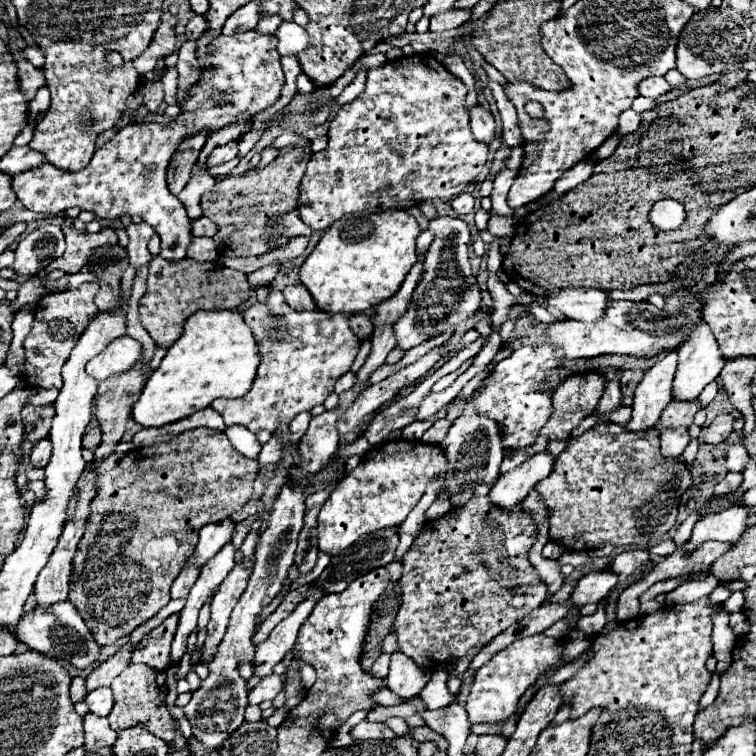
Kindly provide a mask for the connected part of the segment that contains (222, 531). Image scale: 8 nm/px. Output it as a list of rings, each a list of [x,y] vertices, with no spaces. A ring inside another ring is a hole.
[[[227,517],[219,523],[205,525],[199,533],[199,543],[197,543],[193,555],[189,557],[189,561],[195,561],[197,565],[205,565],[215,553],[219,553],[223,549],[223,545],[231,543],[233,531],[235,531],[235,523],[231,517]]]

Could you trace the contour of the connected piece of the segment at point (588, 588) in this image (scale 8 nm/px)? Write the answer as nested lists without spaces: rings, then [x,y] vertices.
[[[609,569],[587,573],[577,583],[577,587],[571,595],[571,601],[579,607],[583,607],[587,603],[599,603],[609,595],[609,591],[617,585],[617,581],[619,581],[619,577]]]

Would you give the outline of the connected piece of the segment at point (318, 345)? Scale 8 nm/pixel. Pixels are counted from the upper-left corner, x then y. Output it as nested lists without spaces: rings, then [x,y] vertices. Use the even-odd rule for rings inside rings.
[[[271,291],[265,303],[251,305],[243,313],[243,319],[253,331],[253,337],[255,337],[259,353],[261,353],[261,363],[259,363],[257,377],[255,377],[253,387],[247,393],[247,397],[213,401],[211,407],[223,417],[225,425],[229,425],[229,427],[243,425],[251,433],[261,431],[261,429],[273,433],[273,431],[277,431],[279,423],[291,425],[295,415],[299,415],[303,411],[311,411],[315,405],[323,405],[327,395],[333,393],[335,381],[351,369],[351,365],[359,353],[361,339],[355,337],[355,333],[351,331],[347,315],[331,315],[331,313],[323,313],[323,311],[317,311],[317,313],[315,311],[295,311],[287,305],[283,293],[279,293],[279,291]]]

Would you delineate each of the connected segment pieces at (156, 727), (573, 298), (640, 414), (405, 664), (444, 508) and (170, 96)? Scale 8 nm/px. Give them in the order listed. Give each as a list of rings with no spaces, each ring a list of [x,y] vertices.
[[[129,665],[110,685],[115,705],[109,713],[109,723],[113,731],[123,731],[135,725],[147,727],[151,733],[159,733],[159,739],[171,743],[173,741],[173,727],[171,727],[171,715],[167,711],[165,699],[167,699],[167,683],[163,671],[153,671],[143,665]]]
[[[563,289],[547,297],[547,301],[563,311],[567,319],[597,321],[605,315],[609,295],[601,289]]]
[[[677,351],[667,353],[655,367],[651,367],[641,383],[635,389],[633,397],[633,413],[631,421],[627,423],[629,431],[645,431],[655,425],[671,401],[671,387],[673,387],[673,377],[677,371]]]
[[[403,653],[391,655],[391,667],[389,667],[385,685],[401,699],[407,701],[407,699],[417,697],[423,691],[423,687],[429,683],[429,679],[431,679],[431,673],[425,673],[407,655]]]
[[[445,495],[445,497],[439,497],[439,499],[425,511],[425,515],[427,515],[427,519],[431,521],[431,519],[435,519],[435,517],[441,517],[441,515],[447,513],[449,509],[451,509],[451,497]]]
[[[175,67],[167,69],[162,76],[161,84],[164,90],[164,102],[167,105],[174,105],[178,103],[178,76],[178,71]]]

